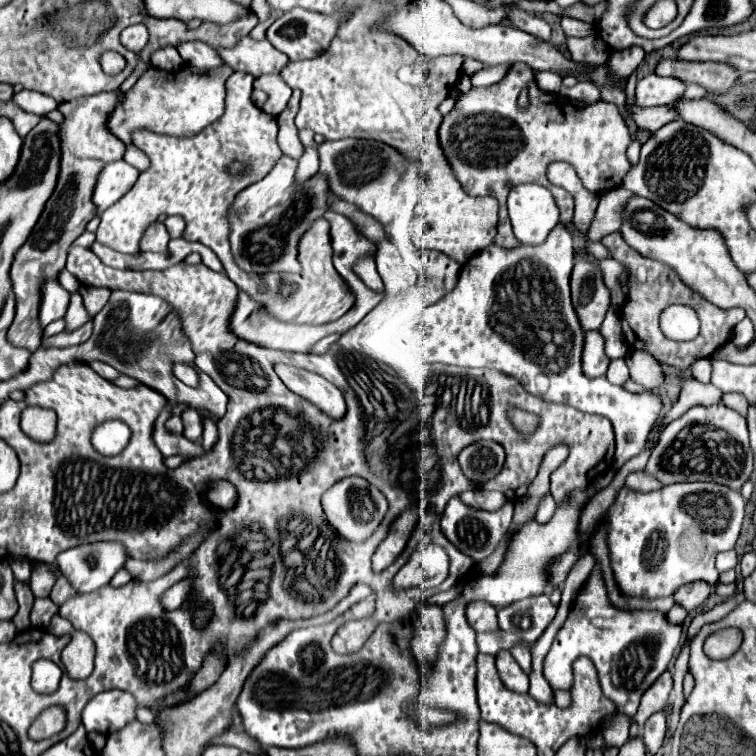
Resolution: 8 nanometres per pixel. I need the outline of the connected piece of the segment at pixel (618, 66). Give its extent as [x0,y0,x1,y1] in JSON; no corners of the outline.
[608,46,644,76]

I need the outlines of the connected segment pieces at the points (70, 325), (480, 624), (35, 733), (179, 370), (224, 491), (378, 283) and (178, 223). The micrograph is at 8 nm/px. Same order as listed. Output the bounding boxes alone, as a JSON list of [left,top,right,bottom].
[[64,292,90,330],[468,602,500,632],[30,708,66,740],[173,363,199,387],[208,482,236,510],[354,254,384,292],[164,216,186,238]]

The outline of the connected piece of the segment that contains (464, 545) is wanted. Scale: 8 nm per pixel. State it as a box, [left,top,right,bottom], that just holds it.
[440,498,514,566]

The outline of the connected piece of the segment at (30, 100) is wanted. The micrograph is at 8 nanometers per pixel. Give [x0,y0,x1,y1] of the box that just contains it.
[12,90,58,116]

